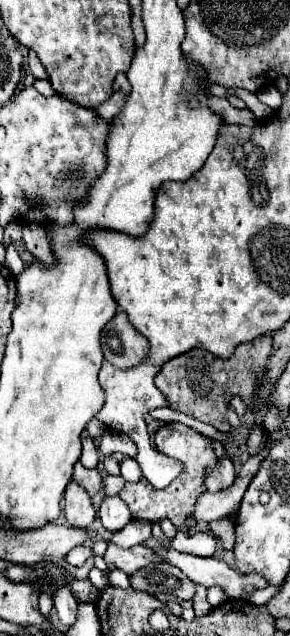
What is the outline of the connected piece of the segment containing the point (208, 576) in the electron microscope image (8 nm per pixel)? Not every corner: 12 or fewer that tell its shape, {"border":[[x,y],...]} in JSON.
{"border":[[155,549],[203,587],[223,587],[229,599],[269,585],[217,557]]}

